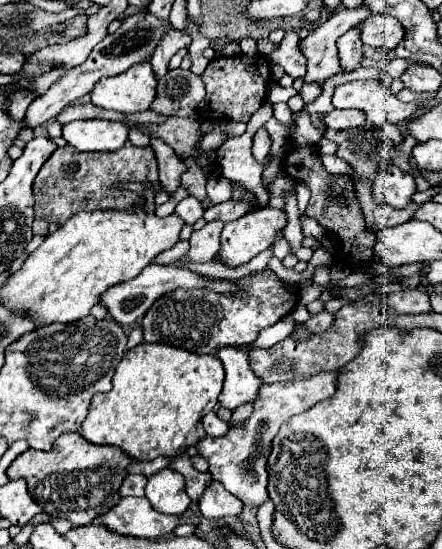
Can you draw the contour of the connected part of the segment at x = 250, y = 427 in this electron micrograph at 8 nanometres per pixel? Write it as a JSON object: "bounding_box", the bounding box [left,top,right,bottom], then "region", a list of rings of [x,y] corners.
{"bounding_box":[194,371,340,507],"region":[[[320,371],[308,379],[290,379],[280,383],[262,383],[258,389],[258,399],[254,403],[252,415],[240,423],[228,423],[228,433],[222,437],[206,435],[194,447],[210,463],[210,475],[214,481],[222,483],[226,491],[236,495],[248,507],[260,507],[268,501],[268,473],[266,463],[270,457],[272,439],[278,435],[278,429],[292,415],[308,411],[318,401],[324,401],[336,393],[336,381],[340,371]]]}

